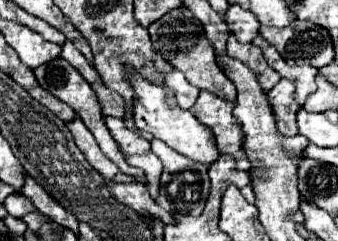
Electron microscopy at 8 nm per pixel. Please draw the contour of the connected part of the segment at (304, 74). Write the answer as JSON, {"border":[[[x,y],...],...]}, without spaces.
{"border":[[[255,37],[253,39],[255,45],[259,45],[263,49],[263,55],[267,59],[267,63],[285,79],[293,81],[295,89],[297,89],[297,103],[305,103],[307,95],[311,95],[313,91],[317,91],[317,85],[315,85],[315,75],[317,75],[317,69],[311,67],[311,65],[287,65],[283,61],[283,57],[275,51],[275,47],[271,47],[271,43],[267,43],[263,37]]]}

